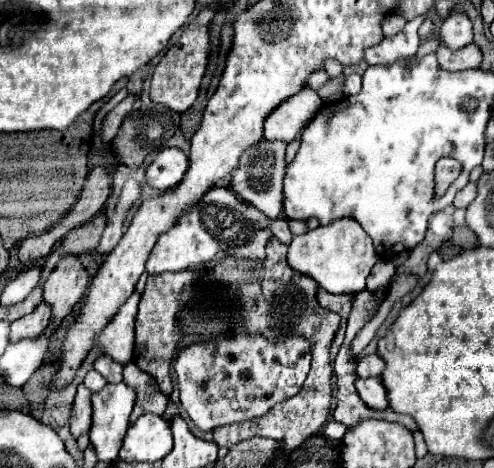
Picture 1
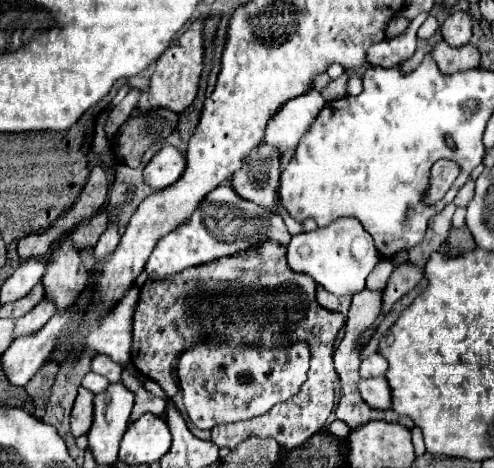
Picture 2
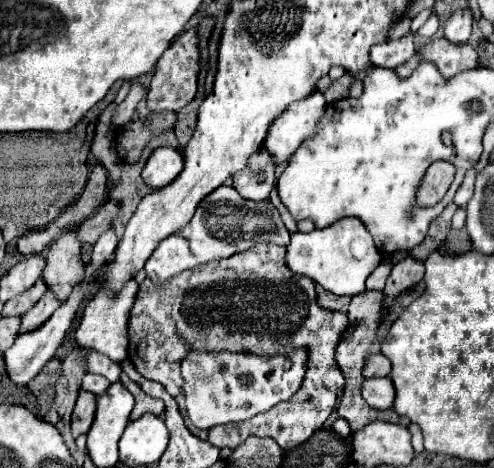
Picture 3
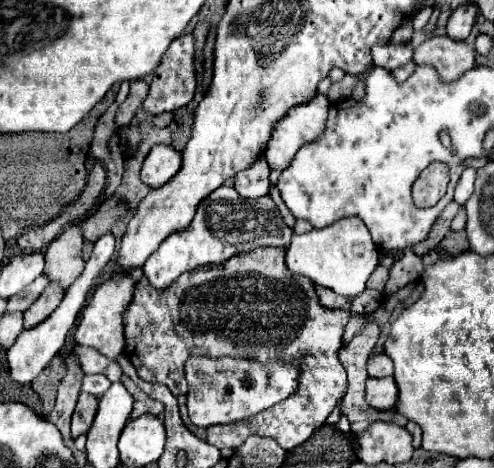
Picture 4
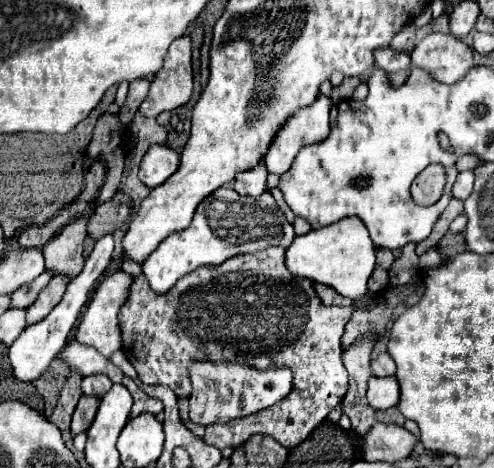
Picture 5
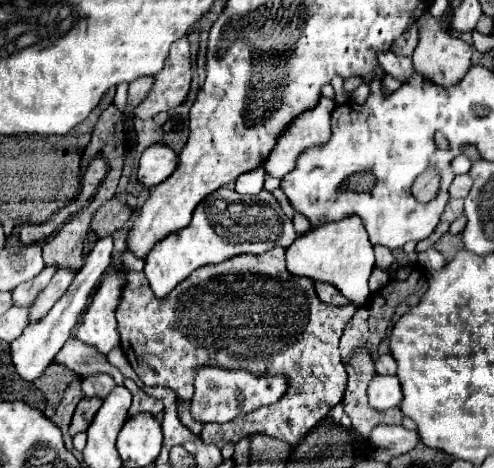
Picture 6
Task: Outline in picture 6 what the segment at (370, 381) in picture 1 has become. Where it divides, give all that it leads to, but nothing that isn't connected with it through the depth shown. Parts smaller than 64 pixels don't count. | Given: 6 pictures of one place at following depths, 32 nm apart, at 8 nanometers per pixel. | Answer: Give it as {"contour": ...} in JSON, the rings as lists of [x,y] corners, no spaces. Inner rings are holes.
{"contour":[[[374,374],[368,386],[368,396],[370,396],[370,406],[376,410],[388,410],[388,408],[400,406],[402,388],[400,388],[398,376]]]}

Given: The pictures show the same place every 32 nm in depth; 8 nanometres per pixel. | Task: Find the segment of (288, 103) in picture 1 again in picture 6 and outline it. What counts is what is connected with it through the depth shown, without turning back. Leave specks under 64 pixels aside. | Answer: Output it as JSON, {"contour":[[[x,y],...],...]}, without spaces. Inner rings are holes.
{"contour":[[[322,96],[312,110],[298,116],[298,120],[294,120],[294,124],[284,132],[284,136],[280,136],[276,148],[268,156],[264,164],[266,174],[282,180],[296,166],[300,152],[312,146],[326,144],[330,140],[332,112],[334,100]]]}

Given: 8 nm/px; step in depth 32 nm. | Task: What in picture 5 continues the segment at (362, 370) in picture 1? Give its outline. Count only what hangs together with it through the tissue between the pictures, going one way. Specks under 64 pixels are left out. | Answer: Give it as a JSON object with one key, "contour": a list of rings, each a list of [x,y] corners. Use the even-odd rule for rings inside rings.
{"contour":[[[380,354],[372,360],[372,374],[374,376],[394,376],[394,372],[396,372],[396,364],[394,364],[392,356]]]}

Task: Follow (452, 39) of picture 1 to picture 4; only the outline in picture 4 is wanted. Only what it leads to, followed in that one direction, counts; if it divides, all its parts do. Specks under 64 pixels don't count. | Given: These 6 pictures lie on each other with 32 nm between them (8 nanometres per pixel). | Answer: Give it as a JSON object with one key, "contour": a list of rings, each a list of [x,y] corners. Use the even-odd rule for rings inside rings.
{"contour":[[[474,4],[458,6],[446,24],[448,36],[454,40],[464,40],[476,22],[476,14],[478,14],[478,8]]]}

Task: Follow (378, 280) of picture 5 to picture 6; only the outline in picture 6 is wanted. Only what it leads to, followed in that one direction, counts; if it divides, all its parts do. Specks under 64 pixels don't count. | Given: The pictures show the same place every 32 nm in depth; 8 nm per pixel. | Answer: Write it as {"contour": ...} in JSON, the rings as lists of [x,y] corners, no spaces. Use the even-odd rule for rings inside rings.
{"contour":[[[374,268],[372,274],[370,274],[370,290],[372,290],[372,292],[382,290],[382,288],[388,284],[388,280],[390,280],[390,274],[388,274],[388,272],[384,272],[384,270],[380,270],[380,268]]]}

